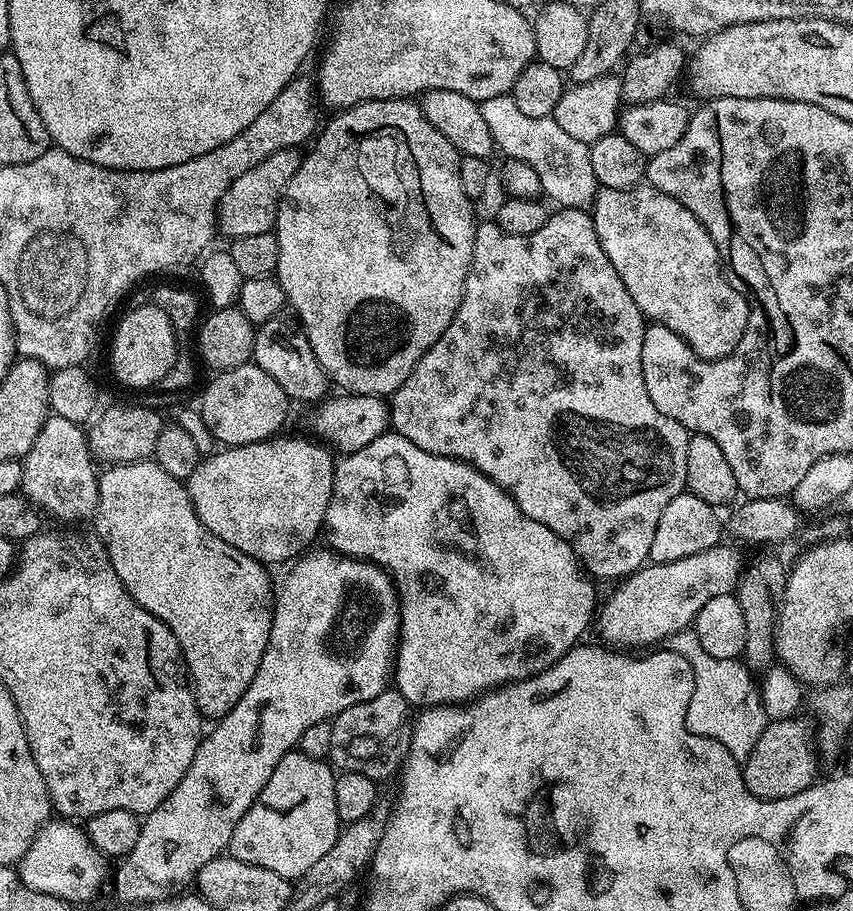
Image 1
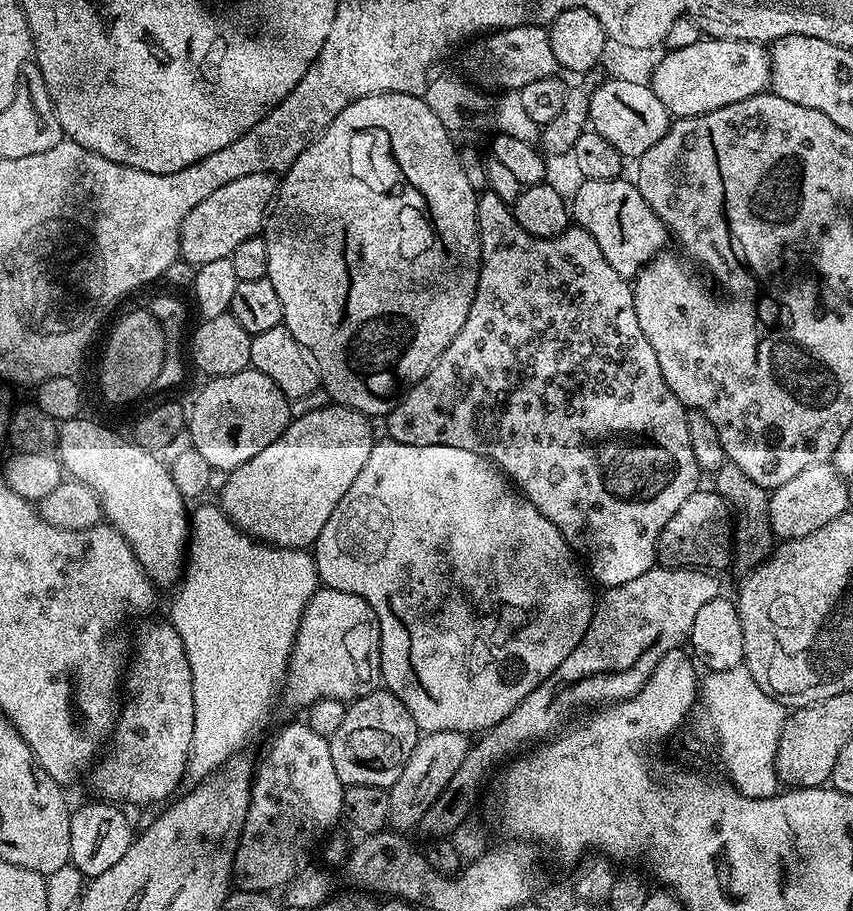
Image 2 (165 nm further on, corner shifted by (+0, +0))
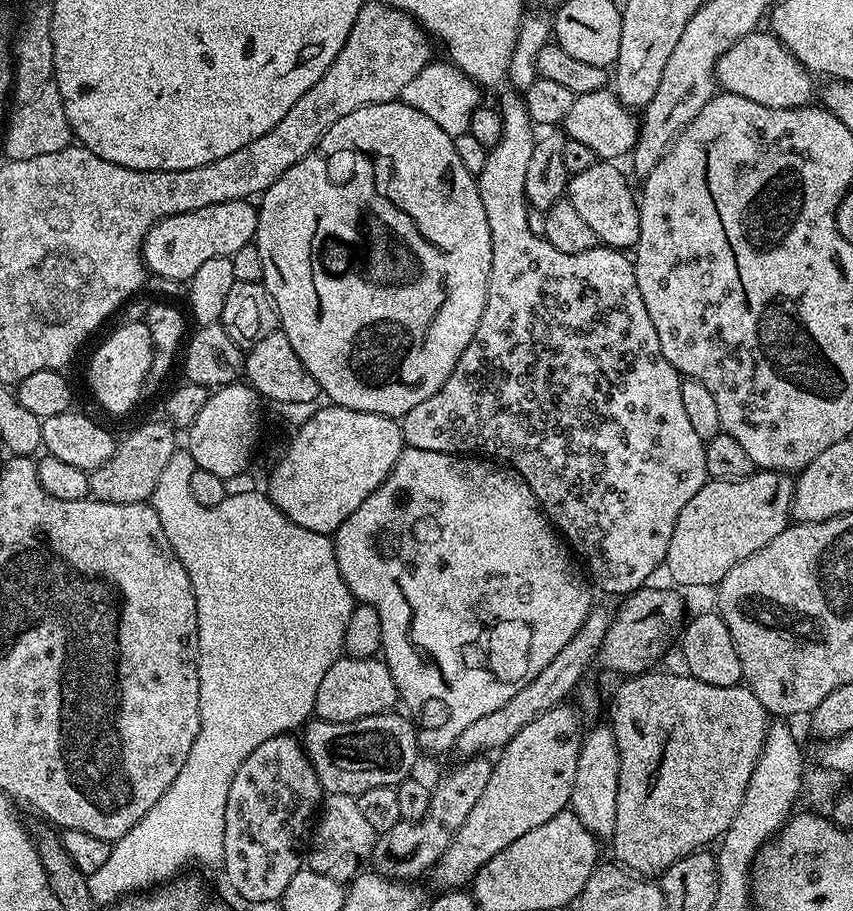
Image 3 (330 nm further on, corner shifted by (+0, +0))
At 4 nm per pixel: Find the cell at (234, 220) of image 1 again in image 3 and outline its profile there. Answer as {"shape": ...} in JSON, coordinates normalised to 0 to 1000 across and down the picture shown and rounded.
{"shape":[[[271,220],[237,226],[218,235],[190,239],[169,262],[169,292],[175,300],[192,307],[224,307],[227,296],[246,283],[272,281],[274,274],[297,267],[302,228],[291,220]]]}

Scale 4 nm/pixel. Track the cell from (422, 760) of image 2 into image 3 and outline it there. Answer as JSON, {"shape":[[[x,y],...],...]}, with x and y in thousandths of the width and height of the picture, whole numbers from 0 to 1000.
{"shape":[[[703,665],[695,666],[687,683],[682,683],[678,696],[673,696],[673,700],[668,700],[668,705],[664,705],[664,709],[659,709],[654,718],[649,718],[649,723],[640,731],[640,735],[635,735],[635,740],[631,740],[620,751],[612,753],[612,757],[607,757],[607,762],[603,762],[603,766],[598,766],[598,771],[593,771],[591,777],[579,779],[579,784],[569,784],[567,787],[560,788],[560,793],[551,793],[551,797],[546,797],[542,806],[537,806],[532,818],[533,824],[539,824],[538,829],[544,832],[580,827],[592,821],[603,810],[603,806],[612,801],[612,797],[626,793],[626,788],[640,784],[640,779],[645,779],[651,773],[662,772],[667,767],[666,763],[671,759],[672,761],[676,759],[675,753],[694,723],[700,723],[715,686],[717,686],[715,672]]]}

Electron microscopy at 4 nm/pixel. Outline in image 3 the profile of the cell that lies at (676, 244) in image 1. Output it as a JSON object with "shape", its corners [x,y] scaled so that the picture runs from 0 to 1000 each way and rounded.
{"shape":[[[701,178],[692,182],[692,187],[673,191],[667,196],[664,217],[673,231],[678,231],[678,236],[696,251],[705,269],[723,274],[741,274],[750,260],[750,229],[743,206],[741,211],[735,195],[722,183],[717,178]]]}

